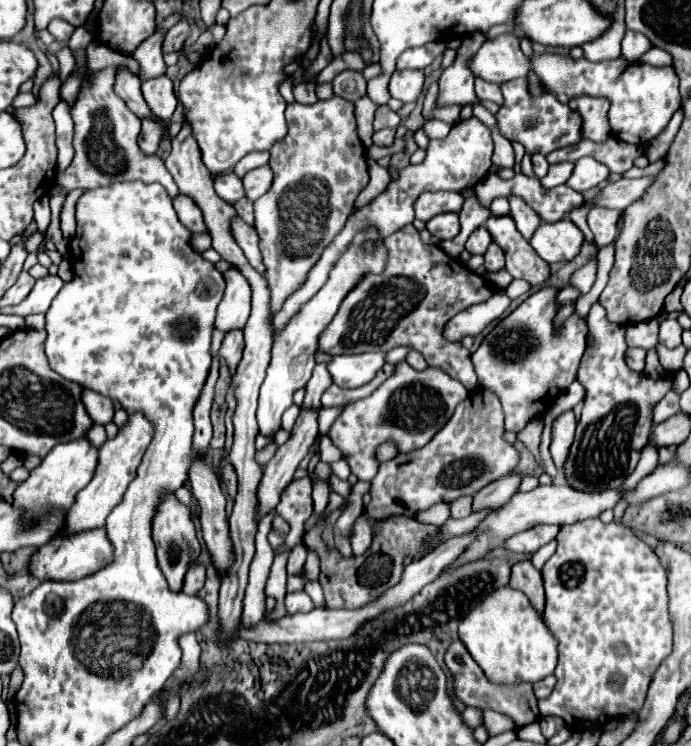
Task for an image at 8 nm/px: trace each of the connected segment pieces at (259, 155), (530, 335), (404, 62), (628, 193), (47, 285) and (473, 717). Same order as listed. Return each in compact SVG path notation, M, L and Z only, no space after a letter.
M252 151L252 153L248 153L244 159L240 159L240 163L236 163L234 173L236 173L238 177L244 177L248 171L266 165L268 159L270 159L270 153L268 153L268 151Z
M544 287L538 293L530 295L520 307L516 307L504 321L500 321L482 341L480 349L476 353L472 353L472 363L478 375L478 383L484 389L490 389L492 393L496 393L496 397L502 403L504 409L504 427L506 431L522 431L526 427L528 421L532 421L534 417L542 415L548 407L548 403L558 395L562 395L566 391L566 387L576 379L578 369L580 369L580 359L584 355L586 349L586 321L578 319L578 315L574 313L568 323L562 327L560 335L554 335L552 329L552 319L558 311L556 303L556 289L554 287Z
M442 41L426 43L422 47L412 47L398 57L396 69L424 69L434 61L434 57L442 55L442 51L444 51Z
M640 177L640 179L620 179L616 183L606 185L592 201L598 207L610 207L624 211L630 203L638 201L648 187L656 181L656 177Z
M46 275L36 281L30 295L22 303L18 303L16 307L4 307L4 313L14 313L14 315L22 315L22 317L32 315L32 313L46 313L52 299L62 289L62 285L64 285L64 281L58 275Z
M466 707L466 709L462 711L462 717L464 717L464 723L468 723L470 727L480 727L480 725L484 725L484 715L482 715L482 711L476 709L476 707Z

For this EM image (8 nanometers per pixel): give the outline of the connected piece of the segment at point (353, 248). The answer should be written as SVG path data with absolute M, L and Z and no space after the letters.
M364 231L360 235L356 235L356 239L352 241L352 245L348 247L348 251L338 259L336 267L332 269L326 285L300 309L300 313L286 325L286 329L278 335L274 335L274 345L272 345L272 361L268 365L266 371L266 379L260 387L260 399L258 399L258 427L260 427L260 435L268 437L270 443L274 443L276 431L282 427L280 425L280 417L282 413L292 405L292 393L296 389L306 387L312 369L316 365L314 361L314 353L318 349L318 337L324 331L324 327L332 321L334 313L338 311L340 301L346 297L346 293L366 275L366 273L378 273L384 269L384 247L378 247L376 253L366 253L362 249L364 241L374 241L376 245L380 243L380 235L376 231Z

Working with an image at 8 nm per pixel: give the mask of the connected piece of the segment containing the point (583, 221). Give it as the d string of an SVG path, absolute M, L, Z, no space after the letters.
M586 205L573 210L569 217L571 221L584 233L585 240L594 244L594 237L587 224L587 215L592 209L591 205Z

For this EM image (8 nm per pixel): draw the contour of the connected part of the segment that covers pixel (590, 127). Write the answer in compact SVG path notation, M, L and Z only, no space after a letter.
M578 97L568 103L572 111L582 117L582 139L594 139L596 143L604 143L610 137L608 125L608 101L596 97Z

